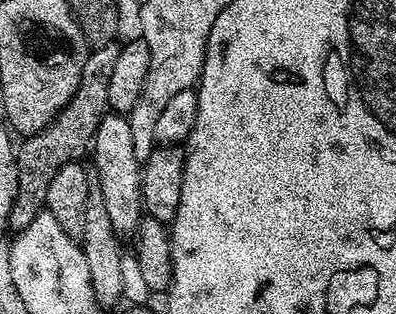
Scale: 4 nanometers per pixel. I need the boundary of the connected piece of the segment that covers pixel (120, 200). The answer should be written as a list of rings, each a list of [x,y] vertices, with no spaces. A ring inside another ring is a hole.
[[[108,111],[103,116],[101,123],[97,123],[89,153],[92,158],[95,156],[93,175],[101,183],[109,223],[113,223],[116,233],[120,235],[134,234],[140,219],[145,216],[141,195],[141,163],[133,151],[133,131],[129,131],[124,114]]]

